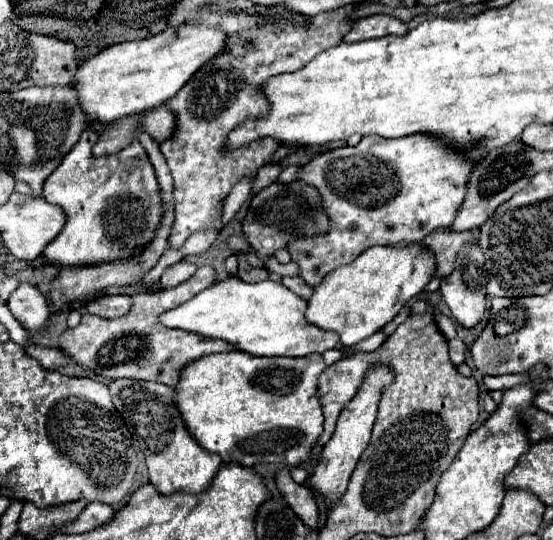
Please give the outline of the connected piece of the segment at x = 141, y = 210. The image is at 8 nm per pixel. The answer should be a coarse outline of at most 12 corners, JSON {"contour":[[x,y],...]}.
{"contour":[[86,128],[44,182],[66,212],[60,266],[138,254],[158,228],[138,140],[94,156]]}

